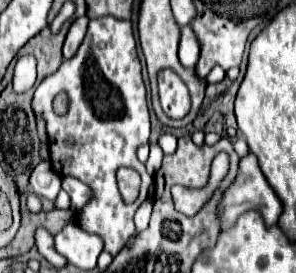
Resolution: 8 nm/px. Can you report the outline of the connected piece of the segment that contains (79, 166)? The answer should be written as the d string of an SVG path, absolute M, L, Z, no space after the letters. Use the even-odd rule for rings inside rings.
M114 17L92 19L76 55L38 85L32 109L46 121L54 171L80 179L92 191L90 202L76 214L78 227L98 235L104 241L104 251L112 257L118 255L126 241L136 235L134 213L154 182L154 177L146 173L146 167L136 157L136 149L146 145L150 137L150 113L130 21ZM62 91L68 95L68 111L56 115L52 101ZM118 167L132 167L142 177L140 195L132 205L126 205L118 193Z

